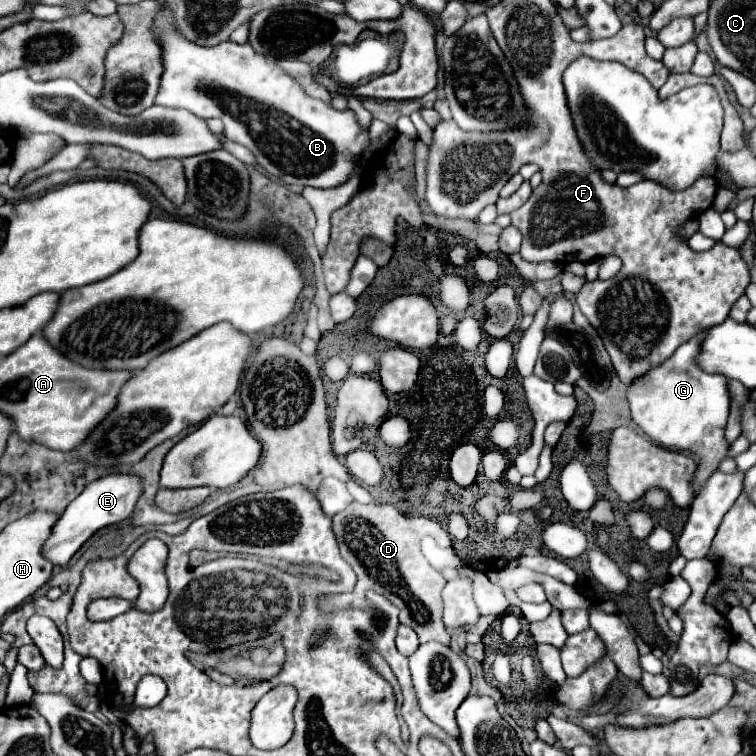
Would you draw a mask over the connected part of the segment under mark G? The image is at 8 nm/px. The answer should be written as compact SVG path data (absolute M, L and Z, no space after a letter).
M702 333L694 335L690 341L680 345L672 357L664 363L652 367L646 375L634 379L626 387L626 399L630 403L634 425L640 433L650 437L656 445L664 449L686 449L702 457L701 464L707 463L707 470L695 472L692 486L695 497L710 475L718 469L726 457L724 429L730 413L728 405L728 379L722 375L710 375L696 367L696 353Z

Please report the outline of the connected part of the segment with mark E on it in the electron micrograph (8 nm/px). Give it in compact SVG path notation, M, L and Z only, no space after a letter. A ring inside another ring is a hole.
M106 475L102 479L92 481L58 517L54 527L50 529L50 537L46 545L42 545L42 555L52 561L52 565L68 565L72 555L82 547L82 543L96 533L98 529L124 521L132 515L134 505L142 493L142 481L134 475Z

